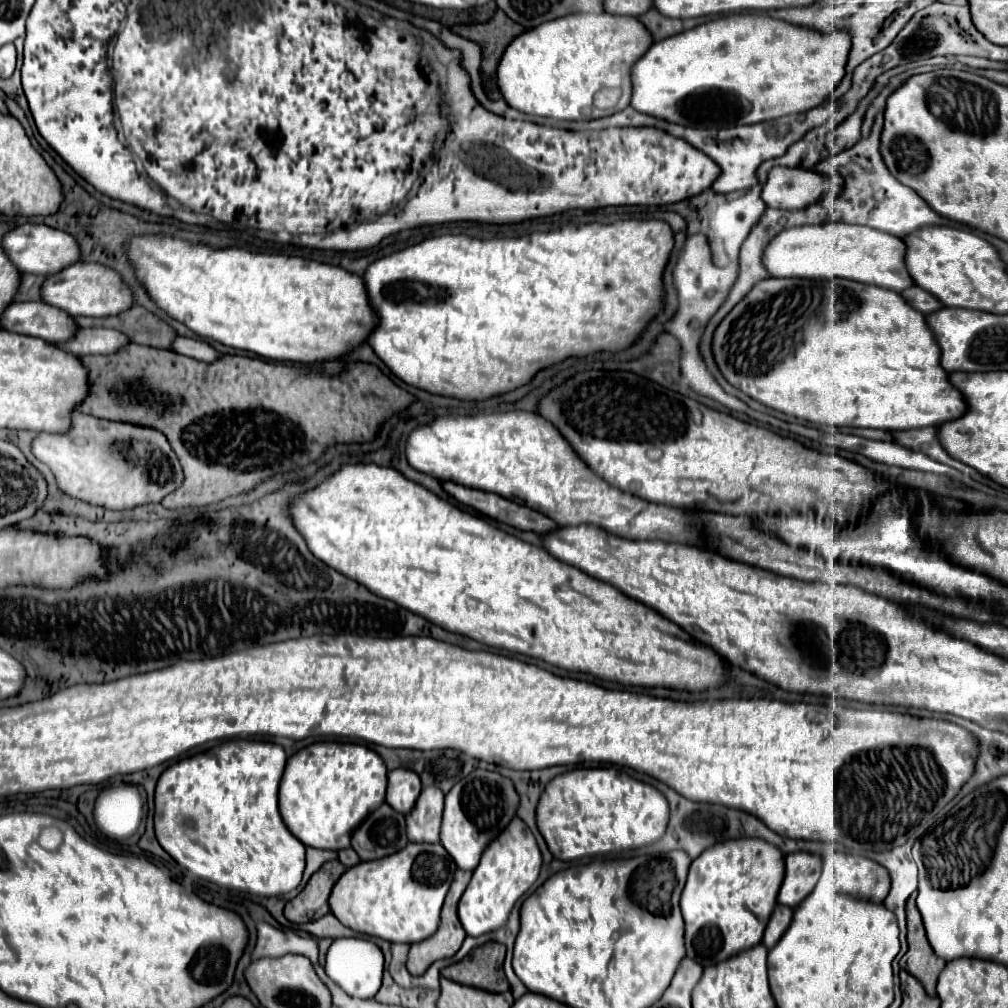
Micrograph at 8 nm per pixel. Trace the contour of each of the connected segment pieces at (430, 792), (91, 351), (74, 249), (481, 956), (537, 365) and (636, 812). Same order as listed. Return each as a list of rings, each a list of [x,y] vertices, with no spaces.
[[[425,787],[407,815],[407,835],[413,843],[437,843],[443,815],[443,793],[439,787]]]
[[[79,329],[79,333],[69,341],[61,343],[59,347],[67,349],[73,355],[111,355],[127,347],[131,339],[117,331],[117,329]]]
[[[21,225],[13,231],[9,231],[5,235],[5,239],[1,241],[1,245],[5,247],[7,255],[11,257],[11,261],[23,271],[23,273],[35,273],[35,275],[55,275],[57,271],[81,261],[81,247],[79,243],[65,231],[47,227],[47,225]]]
[[[489,941],[473,949],[465,959],[455,965],[449,965],[441,971],[445,979],[451,979],[461,985],[473,985],[487,991],[509,991],[509,981],[503,973],[505,945]]]
[[[619,221],[613,225],[561,225],[549,231],[538,231],[519,237],[519,239],[471,239],[467,235],[441,235],[397,251],[389,257],[383,257],[369,265],[365,273],[365,285],[369,301],[379,313],[379,327],[369,337],[369,345],[375,349],[379,359],[407,385],[419,387],[423,391],[455,397],[461,401],[483,401],[495,395],[515,391],[517,387],[527,385],[541,369],[547,369],[567,357],[585,357],[597,351],[619,353],[629,349],[639,337],[641,331],[663,311],[663,271],[673,251],[675,239],[673,231],[665,221]]]
[[[617,767],[607,769],[575,769],[563,775],[557,775],[545,787],[539,805],[537,805],[537,827],[553,853],[553,857],[561,861],[573,861],[589,855],[637,849],[643,845],[651,845],[661,839],[669,821],[669,805],[667,799],[651,785],[641,783],[629,777],[625,771]]]

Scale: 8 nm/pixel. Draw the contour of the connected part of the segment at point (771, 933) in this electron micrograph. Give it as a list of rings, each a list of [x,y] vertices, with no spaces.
[[[777,905],[769,923],[767,923],[767,929],[765,929],[765,935],[763,935],[763,943],[767,949],[771,949],[779,939],[781,935],[785,933],[785,929],[789,927],[793,919],[793,907],[787,907],[787,905]]]

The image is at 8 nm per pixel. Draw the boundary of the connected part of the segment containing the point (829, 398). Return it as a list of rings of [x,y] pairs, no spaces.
[[[765,279],[757,283],[751,293],[735,305],[735,309],[721,321],[721,325],[715,331],[713,337],[713,353],[715,361],[725,375],[725,379],[739,387],[743,393],[749,397],[757,399],[759,403],[783,411],[787,415],[819,423],[819,425],[829,425],[829,427],[873,427],[873,429],[887,429],[887,431],[905,431],[905,429],[919,429],[927,425],[943,425],[947,421],[959,419],[965,411],[965,399],[959,389],[955,389],[949,379],[947,371],[941,367],[941,349],[937,345],[937,339],[931,331],[931,327],[925,321],[925,315],[913,309],[897,291],[889,291],[877,285],[867,285],[867,283],[857,283],[849,279],[833,279],[833,281],[809,281],[809,279]]]

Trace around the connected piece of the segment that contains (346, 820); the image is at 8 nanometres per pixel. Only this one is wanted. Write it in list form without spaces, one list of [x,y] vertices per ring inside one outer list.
[[[311,743],[289,757],[281,787],[279,811],[289,831],[307,847],[347,849],[361,821],[385,803],[387,767],[383,759],[355,743]]]

